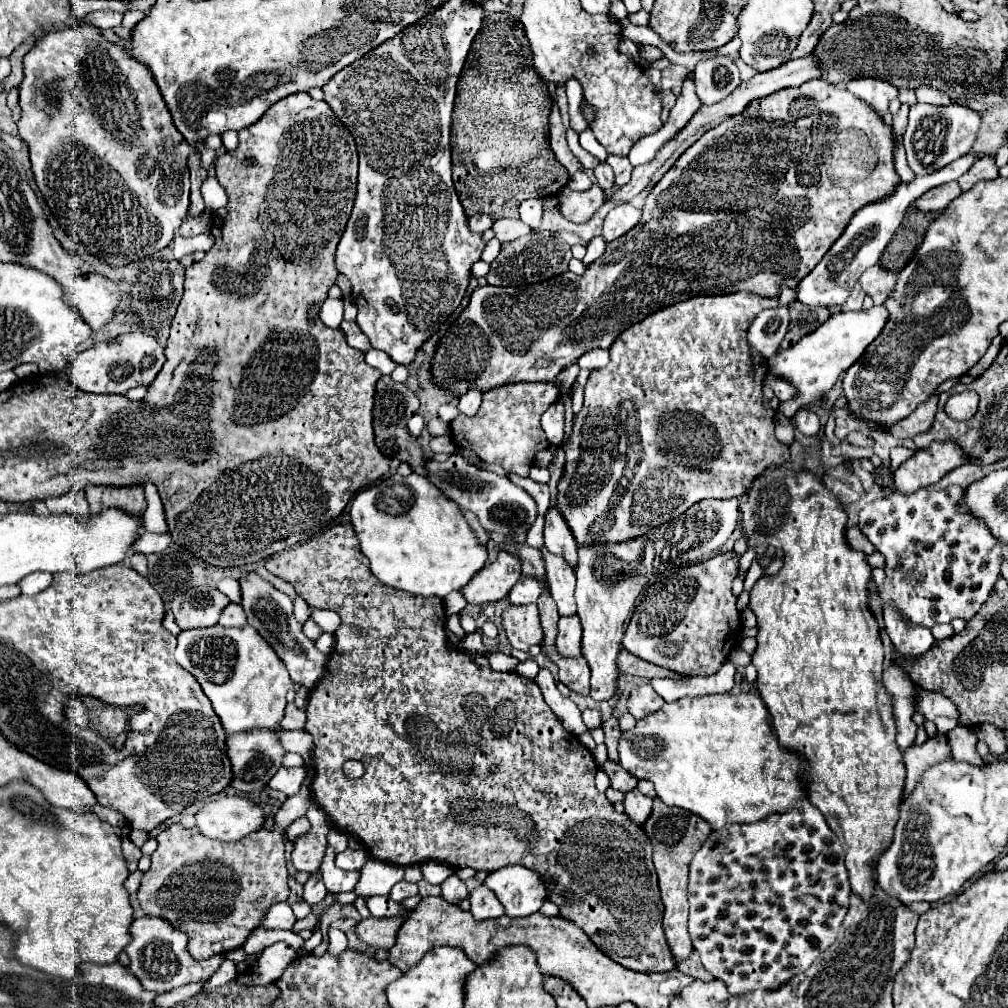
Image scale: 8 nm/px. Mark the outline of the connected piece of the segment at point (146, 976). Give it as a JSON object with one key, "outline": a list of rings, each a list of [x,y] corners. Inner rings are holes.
{"outline":[[[143,916],[133,920],[131,934],[133,934],[133,940],[125,948],[131,960],[129,970],[135,974],[135,978],[141,982],[143,990],[147,992],[165,994],[165,992],[171,992],[173,988],[179,988],[191,982],[205,982],[217,972],[217,968],[225,960],[225,954],[219,954],[209,960],[191,958],[187,952],[187,936],[157,916]]]}

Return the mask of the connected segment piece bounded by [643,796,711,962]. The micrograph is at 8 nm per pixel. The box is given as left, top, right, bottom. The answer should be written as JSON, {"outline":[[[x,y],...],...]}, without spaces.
{"outline":[[[657,796],[653,798],[653,810],[651,816],[647,818],[643,830],[647,832],[651,844],[653,844],[653,864],[659,876],[659,888],[661,888],[661,898],[663,898],[663,906],[665,906],[665,916],[663,916],[663,930],[665,930],[665,938],[669,944],[669,950],[675,958],[675,962],[683,962],[691,956],[693,946],[691,946],[691,938],[687,932],[687,876],[689,876],[689,862],[693,858],[693,854],[703,846],[703,842],[709,838],[711,834],[711,826],[683,810],[683,808],[669,808],[665,806]]]}

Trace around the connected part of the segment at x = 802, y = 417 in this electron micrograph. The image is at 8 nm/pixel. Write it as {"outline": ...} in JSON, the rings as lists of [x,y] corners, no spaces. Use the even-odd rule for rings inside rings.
{"outline":[[[799,410],[795,414],[795,426],[805,436],[815,436],[819,432],[819,428],[821,428],[819,416],[815,412],[811,412],[811,410]]]}

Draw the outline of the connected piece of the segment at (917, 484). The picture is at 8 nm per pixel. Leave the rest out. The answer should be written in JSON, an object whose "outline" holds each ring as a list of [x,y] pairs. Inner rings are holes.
{"outline":[[[933,442],[931,446],[931,450],[919,450],[893,472],[893,486],[897,492],[913,494],[915,490],[937,484],[947,472],[967,462],[963,450],[953,442]]]}

